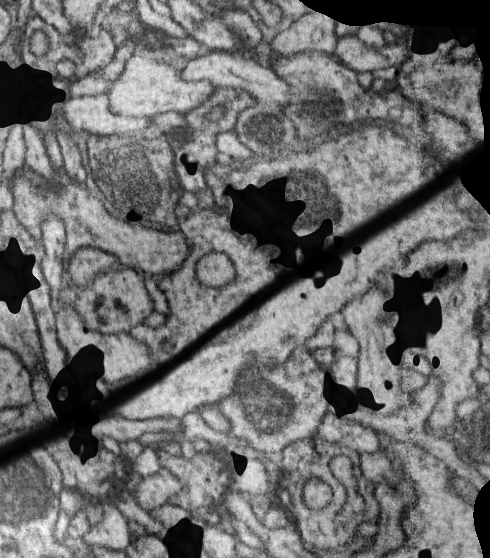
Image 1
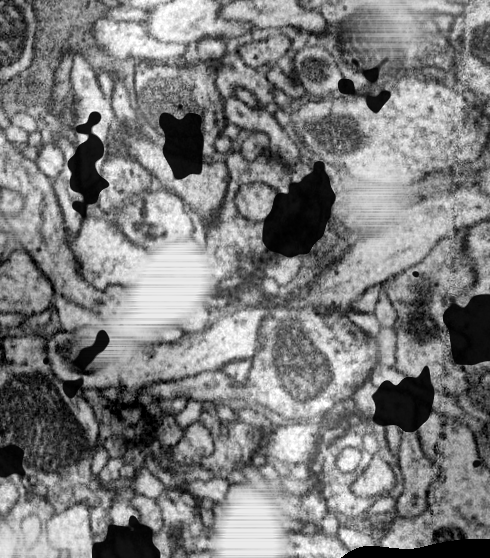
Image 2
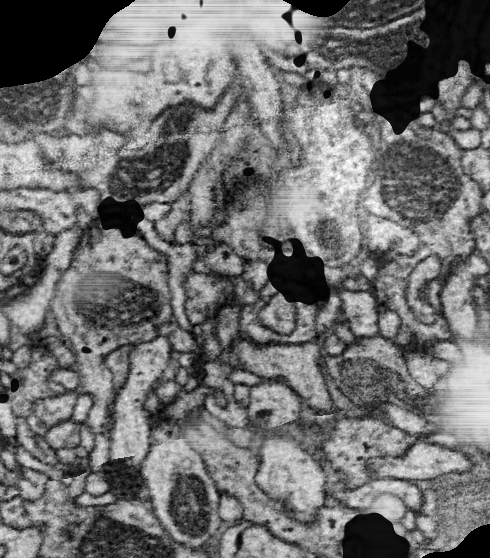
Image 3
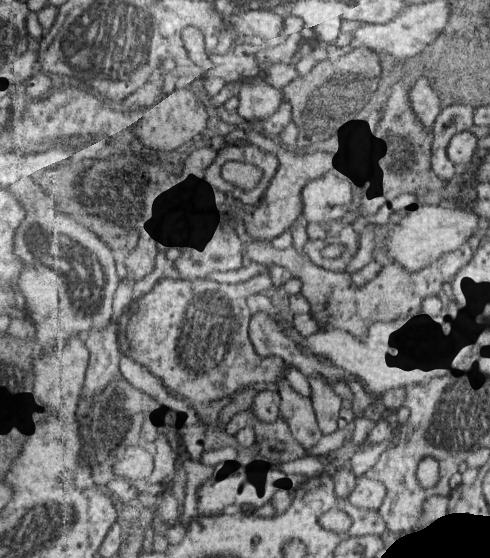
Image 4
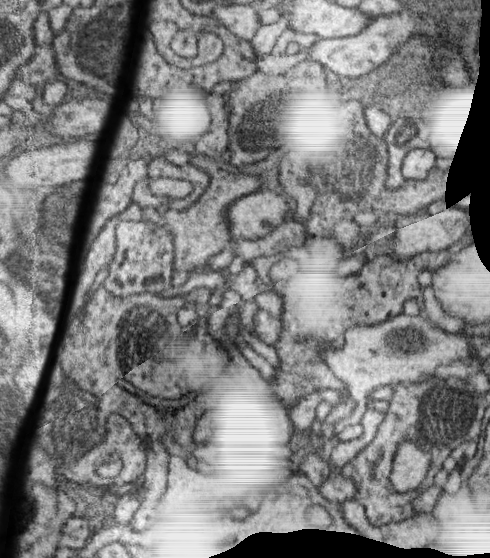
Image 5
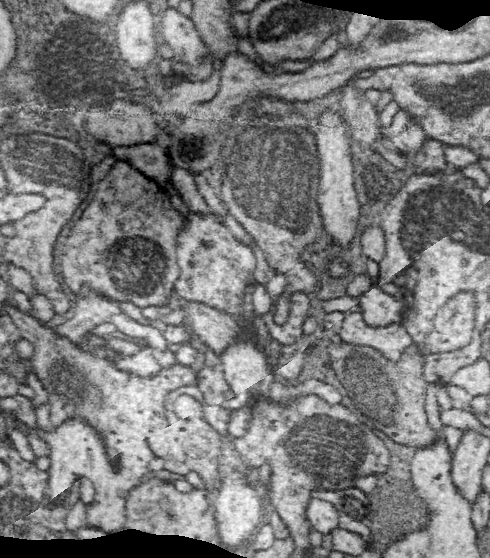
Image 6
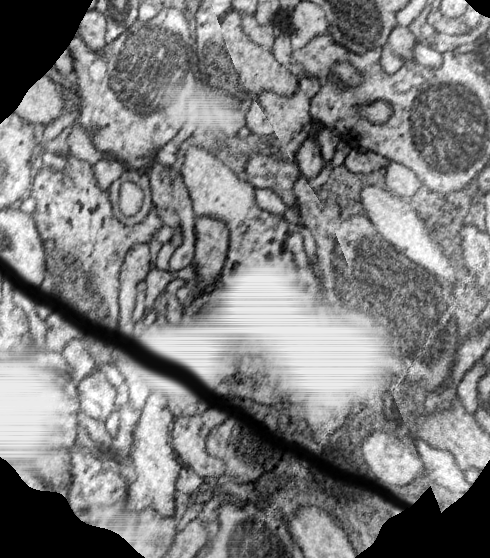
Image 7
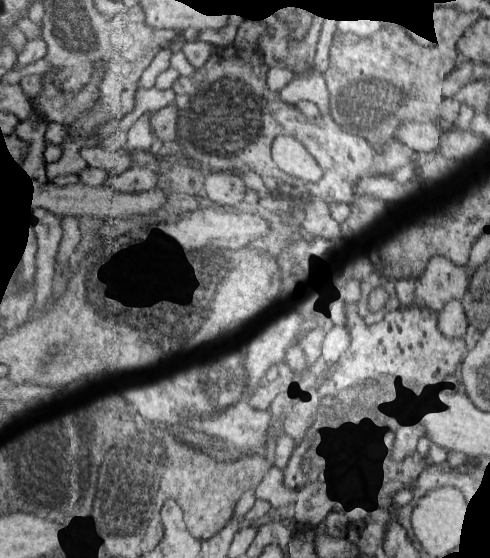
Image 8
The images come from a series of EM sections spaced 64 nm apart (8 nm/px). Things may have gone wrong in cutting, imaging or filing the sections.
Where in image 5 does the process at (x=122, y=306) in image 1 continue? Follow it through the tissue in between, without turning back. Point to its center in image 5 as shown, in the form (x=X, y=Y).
(x=254, y=217)

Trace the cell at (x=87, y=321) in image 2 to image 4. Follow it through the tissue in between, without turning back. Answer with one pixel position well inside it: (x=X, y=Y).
(x=432, y=306)

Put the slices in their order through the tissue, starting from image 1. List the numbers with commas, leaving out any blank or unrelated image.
1, 2, 3, 4, 5, 6, 7, 8

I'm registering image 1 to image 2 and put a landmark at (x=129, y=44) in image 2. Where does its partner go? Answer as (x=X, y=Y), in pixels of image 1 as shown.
(x=78, y=121)

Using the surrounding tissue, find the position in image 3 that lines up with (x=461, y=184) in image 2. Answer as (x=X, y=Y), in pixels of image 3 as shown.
(x=261, y=114)

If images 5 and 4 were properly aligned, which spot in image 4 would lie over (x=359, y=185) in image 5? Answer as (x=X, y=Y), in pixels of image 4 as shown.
(x=409, y=168)

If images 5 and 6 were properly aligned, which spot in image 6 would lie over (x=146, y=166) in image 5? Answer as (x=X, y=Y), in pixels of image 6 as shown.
(x=305, y=288)

